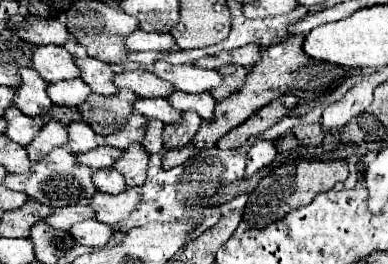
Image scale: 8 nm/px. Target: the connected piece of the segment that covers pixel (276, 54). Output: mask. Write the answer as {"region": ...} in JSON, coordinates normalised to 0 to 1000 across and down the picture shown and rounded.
{"region":[[[778,133],[732,140],[716,170],[680,186],[675,223],[655,254],[639,254],[634,314],[624,322],[624,337],[613,337],[608,352],[598,352],[582,375],[572,375],[567,390],[557,390],[552,451],[521,458],[521,481],[510,489],[510,511],[500,511],[500,527],[490,527],[490,549],[479,549],[469,564],[438,564],[423,580],[418,640],[443,640],[454,625],[469,625],[490,587],[500,587],[521,564],[552,557],[572,511],[582,511],[593,489],[629,466],[644,436],[655,436],[670,405],[706,383],[711,367],[753,352],[753,360],[768,360],[778,383],[830,375],[835,360],[845,360],[856,337],[866,337],[876,322],[881,277],[887,277],[887,261],[871,246],[825,239],[820,223],[789,216],[789,201],[778,193]]]}

